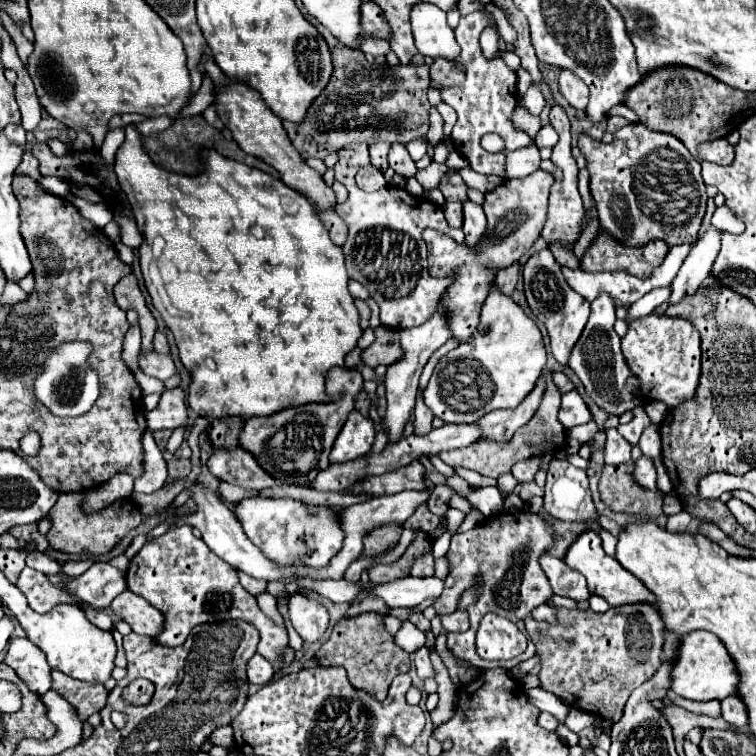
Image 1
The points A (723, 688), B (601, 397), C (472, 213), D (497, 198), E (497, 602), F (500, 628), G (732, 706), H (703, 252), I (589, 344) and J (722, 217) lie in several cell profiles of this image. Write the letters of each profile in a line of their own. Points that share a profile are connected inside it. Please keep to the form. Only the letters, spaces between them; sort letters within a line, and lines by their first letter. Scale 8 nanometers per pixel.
A
B I
C
D
E
F
G
H
J

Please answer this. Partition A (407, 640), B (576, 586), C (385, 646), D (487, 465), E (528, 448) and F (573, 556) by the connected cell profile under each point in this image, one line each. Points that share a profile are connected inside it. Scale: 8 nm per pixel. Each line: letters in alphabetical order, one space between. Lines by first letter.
A
B
C
D E
F

